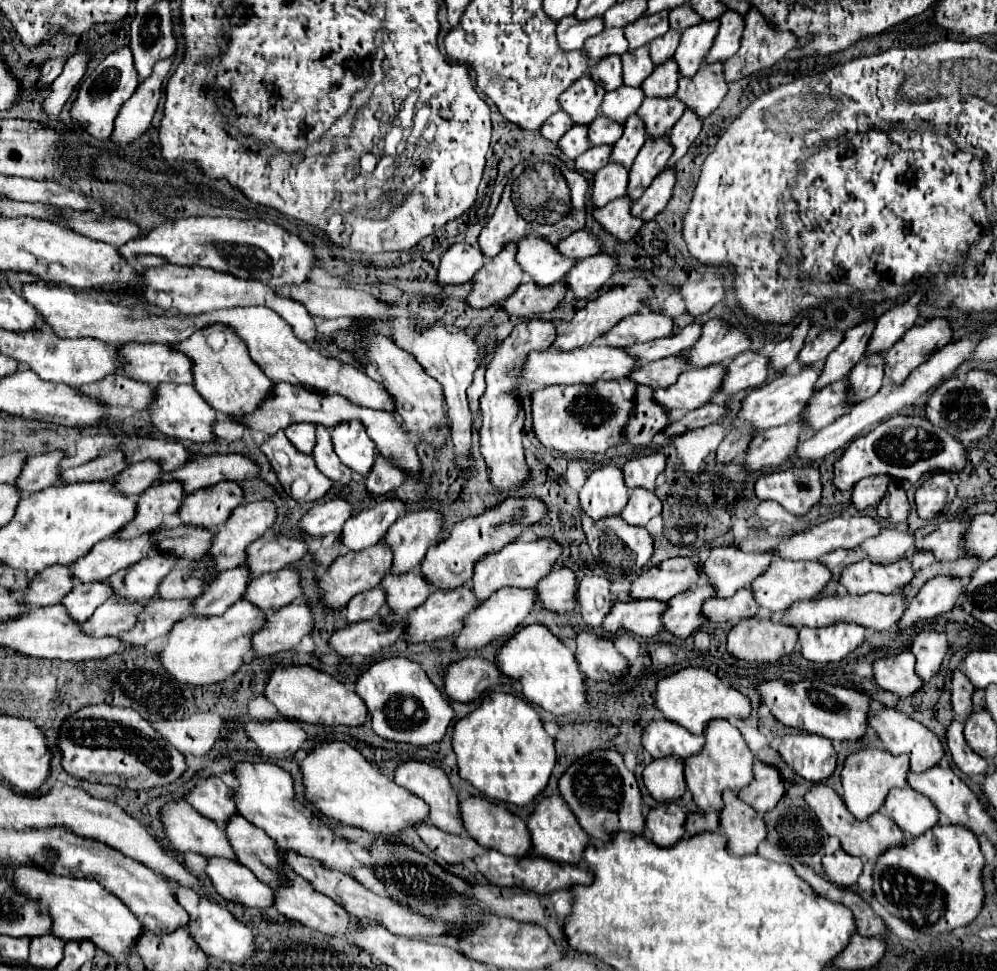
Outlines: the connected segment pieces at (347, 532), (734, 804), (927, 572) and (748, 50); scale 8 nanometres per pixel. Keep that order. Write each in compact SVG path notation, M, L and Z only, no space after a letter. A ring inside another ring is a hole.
M383 500L375 508L363 510L357 516L351 516L341 530L339 540L347 550L361 552L381 542L389 526L405 512L407 512L407 506L401 500Z
M725 790L723 800L725 808L721 812L721 830L729 838L729 852L733 856L755 854L757 846L767 838L763 814L743 804L733 790Z
M959 558L955 562L935 562L931 566L925 566L923 570L917 570L915 572L915 578L903 588L899 590L905 598L913 598L921 586L925 582L929 582L931 578L937 578L937 576L953 576L953 578L969 578L973 574L973 570L979 566L979 560L977 558Z
M751 8L745 16L745 30L743 30L743 36L741 36L741 48L737 50L737 54L733 54L731 58L725 60L723 64L723 76L727 78L727 82L737 82L757 70L763 70L763 68L769 68L773 66L775 62L779 62L789 50L793 50L797 46L797 38L789 32L777 32L773 30L765 18L755 10Z

